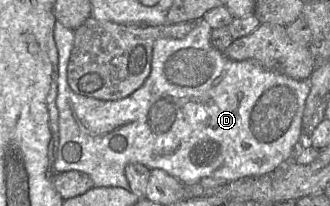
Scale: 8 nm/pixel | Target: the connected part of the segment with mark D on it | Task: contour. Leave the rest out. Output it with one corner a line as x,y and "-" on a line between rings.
200,19
184,37
157,38
152,48
151,71
144,84
128,97
104,101
76,94
69,87
67,68
74,31
56,20
58,145
54,172
78,171
88,175
94,187
129,190
125,167
130,163
143,164
149,170
164,170
181,183
190,184
206,177
232,182
262,176
289,161
301,133
305,102
310,92
309,81
292,79
252,61
229,59
212,45
212,30
204,19

